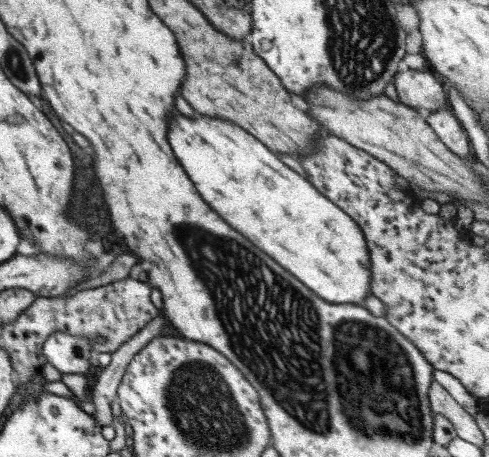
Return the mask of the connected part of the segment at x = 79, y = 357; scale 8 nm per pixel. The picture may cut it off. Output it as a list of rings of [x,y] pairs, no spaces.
[[[55,331],[43,343],[41,354],[48,365],[61,373],[83,374],[89,369],[91,347],[87,338]]]

